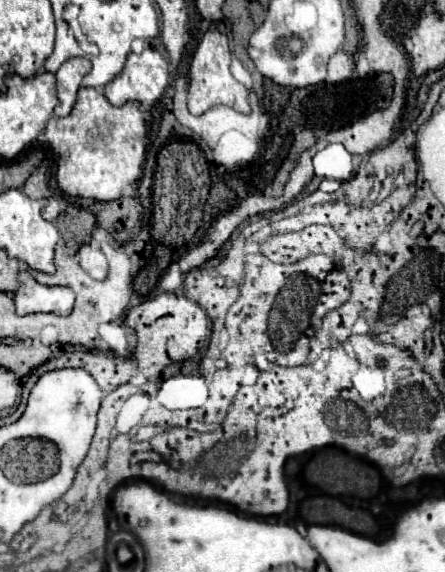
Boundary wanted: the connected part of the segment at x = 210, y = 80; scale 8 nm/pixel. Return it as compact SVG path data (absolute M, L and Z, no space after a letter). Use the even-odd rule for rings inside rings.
M210 29L204 33L192 65L190 65L190 87L188 87L188 109L190 113L206 113L214 105L228 105L240 113L250 113L248 105L248 89L236 81L230 73L230 47L228 37L218 29Z

